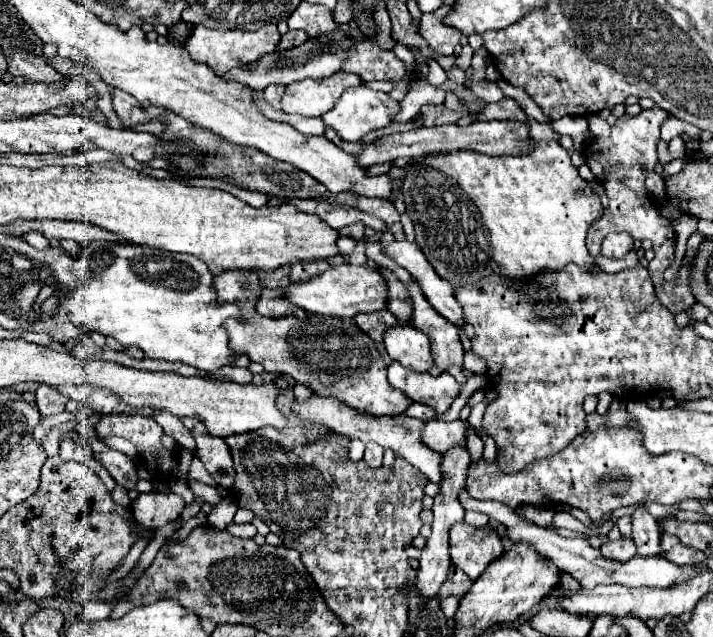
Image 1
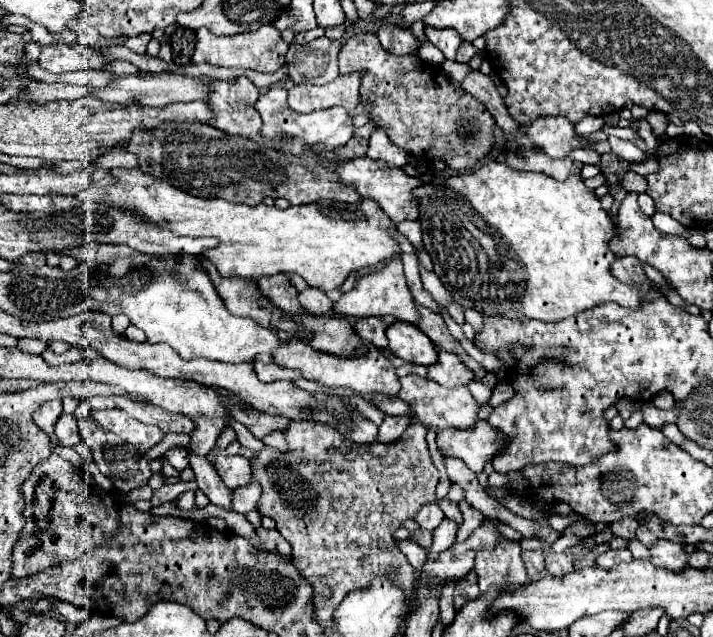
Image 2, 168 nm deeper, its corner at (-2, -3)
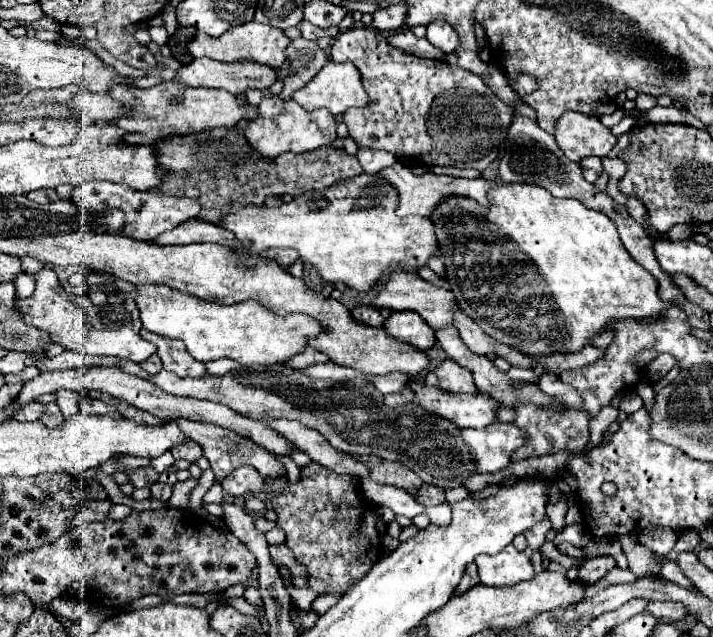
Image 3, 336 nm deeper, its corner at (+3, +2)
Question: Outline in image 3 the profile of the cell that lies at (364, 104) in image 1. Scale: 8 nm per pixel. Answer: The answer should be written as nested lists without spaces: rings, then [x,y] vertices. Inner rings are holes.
[[[264,97],[258,105],[260,117],[252,123],[240,123],[240,131],[248,143],[252,143],[254,151],[260,151],[260,155],[266,155],[268,159],[276,159],[284,153],[302,153],[312,151],[316,147],[332,145],[336,139],[336,121],[326,109],[316,111],[304,111],[294,101],[282,101],[278,97]]]

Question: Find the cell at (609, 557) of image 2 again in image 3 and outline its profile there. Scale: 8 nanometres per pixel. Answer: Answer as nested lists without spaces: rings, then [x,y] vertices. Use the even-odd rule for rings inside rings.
[[[592,557],[592,559],[586,559],[580,569],[578,569],[578,579],[580,583],[596,583],[600,581],[610,569],[614,569],[616,561],[614,557]]]

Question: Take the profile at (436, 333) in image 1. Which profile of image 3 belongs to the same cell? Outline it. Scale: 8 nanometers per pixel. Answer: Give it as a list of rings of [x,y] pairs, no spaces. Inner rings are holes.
[[[444,359],[442,363],[436,365],[436,369],[432,369],[426,375],[426,383],[432,387],[440,387],[442,391],[448,393],[478,393],[472,373],[464,367],[460,367],[456,361],[452,359]]]

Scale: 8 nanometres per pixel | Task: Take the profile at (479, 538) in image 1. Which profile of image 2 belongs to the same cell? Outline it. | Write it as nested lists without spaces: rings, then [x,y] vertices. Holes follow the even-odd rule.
[[[499,538],[491,550],[477,552],[473,570],[477,572],[481,594],[489,588],[513,592],[515,588],[529,582],[521,560],[521,548],[517,542],[507,538]]]

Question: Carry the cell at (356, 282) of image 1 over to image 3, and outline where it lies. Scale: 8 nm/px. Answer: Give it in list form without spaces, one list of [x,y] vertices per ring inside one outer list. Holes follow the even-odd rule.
[[[394,271],[390,281],[382,285],[382,289],[378,291],[376,299],[374,299],[376,307],[388,307],[392,311],[416,311],[424,317],[424,321],[434,327],[436,331],[440,327],[448,327],[454,323],[452,313],[458,309],[456,297],[450,293],[450,289],[444,287],[436,287],[424,279],[418,277],[418,273],[408,273],[408,271]]]

